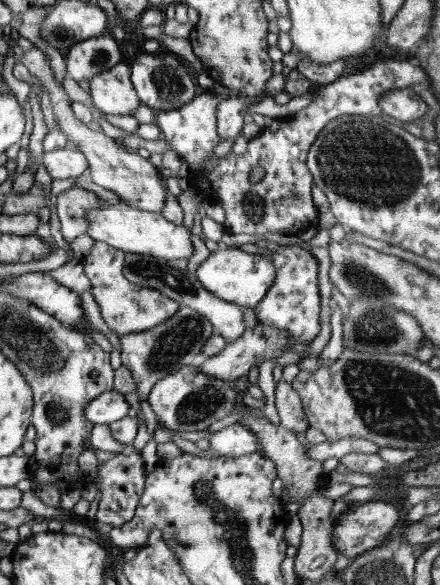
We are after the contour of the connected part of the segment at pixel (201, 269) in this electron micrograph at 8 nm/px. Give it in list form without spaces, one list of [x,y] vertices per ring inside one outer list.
[[[217,245],[198,266],[195,276],[208,292],[219,299],[254,309],[272,286],[276,273],[274,263],[262,254],[244,252],[238,247]]]

